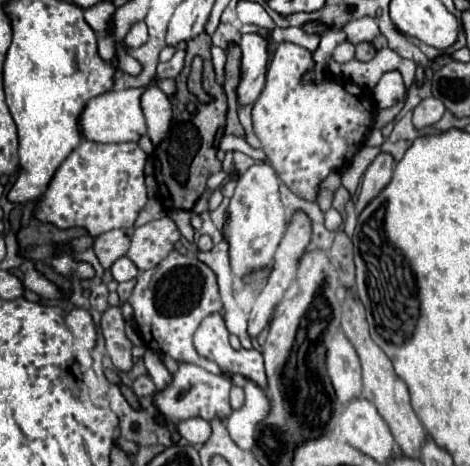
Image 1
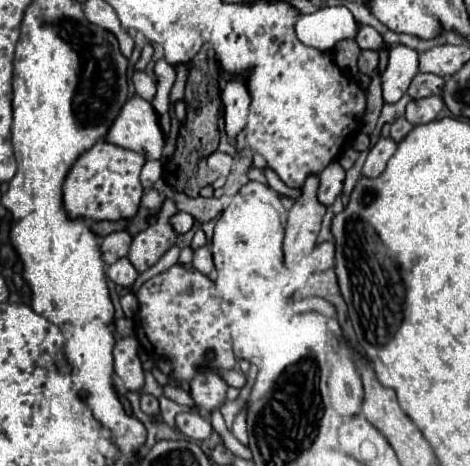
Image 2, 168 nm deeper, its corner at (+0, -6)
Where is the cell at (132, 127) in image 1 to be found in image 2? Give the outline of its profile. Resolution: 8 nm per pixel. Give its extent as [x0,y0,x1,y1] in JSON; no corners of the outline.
[105,96,163,160]

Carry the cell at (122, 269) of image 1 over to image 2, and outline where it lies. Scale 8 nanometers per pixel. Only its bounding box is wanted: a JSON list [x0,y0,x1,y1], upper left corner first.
[107,258,137,288]

